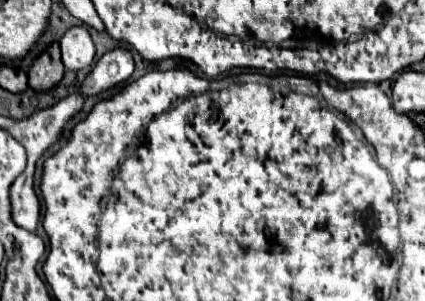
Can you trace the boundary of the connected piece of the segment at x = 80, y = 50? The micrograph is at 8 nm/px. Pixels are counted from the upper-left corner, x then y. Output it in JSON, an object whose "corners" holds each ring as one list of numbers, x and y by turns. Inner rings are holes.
{"corners":[[72,26,60,40,62,62,68,70,90,66,94,60,94,42,84,26]]}

